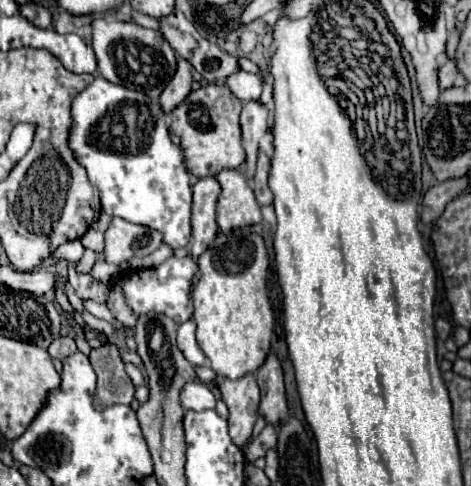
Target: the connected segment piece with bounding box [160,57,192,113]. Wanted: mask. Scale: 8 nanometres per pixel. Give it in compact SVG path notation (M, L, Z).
M178 57L178 67L176 73L172 77L172 81L164 87L162 95L160 95L160 105L162 109L168 113L172 111L178 103L182 103L188 93L190 93L190 83L192 83L192 75L190 75L190 65L188 61L184 61L182 57Z

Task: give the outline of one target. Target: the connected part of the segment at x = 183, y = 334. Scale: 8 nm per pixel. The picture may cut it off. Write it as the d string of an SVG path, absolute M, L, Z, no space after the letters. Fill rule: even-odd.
M188 319L186 323L182 323L178 327L178 347L184 353L184 357L196 367L196 365L204 365L206 357L204 357L202 349L198 347L194 333L196 333L196 323L192 319Z

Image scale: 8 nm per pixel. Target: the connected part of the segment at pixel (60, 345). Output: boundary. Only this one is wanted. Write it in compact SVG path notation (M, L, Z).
M58 337L52 341L52 345L48 347L48 353L56 359L64 359L68 355L72 355L76 351L76 343L72 337Z

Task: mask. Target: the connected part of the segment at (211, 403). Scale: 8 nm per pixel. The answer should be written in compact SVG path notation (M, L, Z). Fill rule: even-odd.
M192 381L186 383L182 393L180 393L184 409L194 409L194 411L204 411L204 409L214 409L216 399L210 391L210 387L202 381Z

